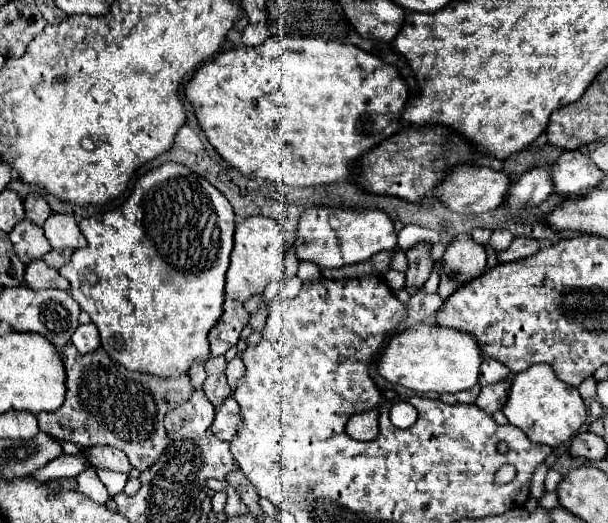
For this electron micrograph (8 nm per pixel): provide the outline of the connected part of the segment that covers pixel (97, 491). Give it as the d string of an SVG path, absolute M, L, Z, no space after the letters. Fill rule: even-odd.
M87 467L83 473L79 473L77 475L77 483L79 483L77 491L83 493L85 497L89 497L95 503L103 505L111 497L109 491L105 489L105 485L99 481L99 477L95 473L95 467Z

